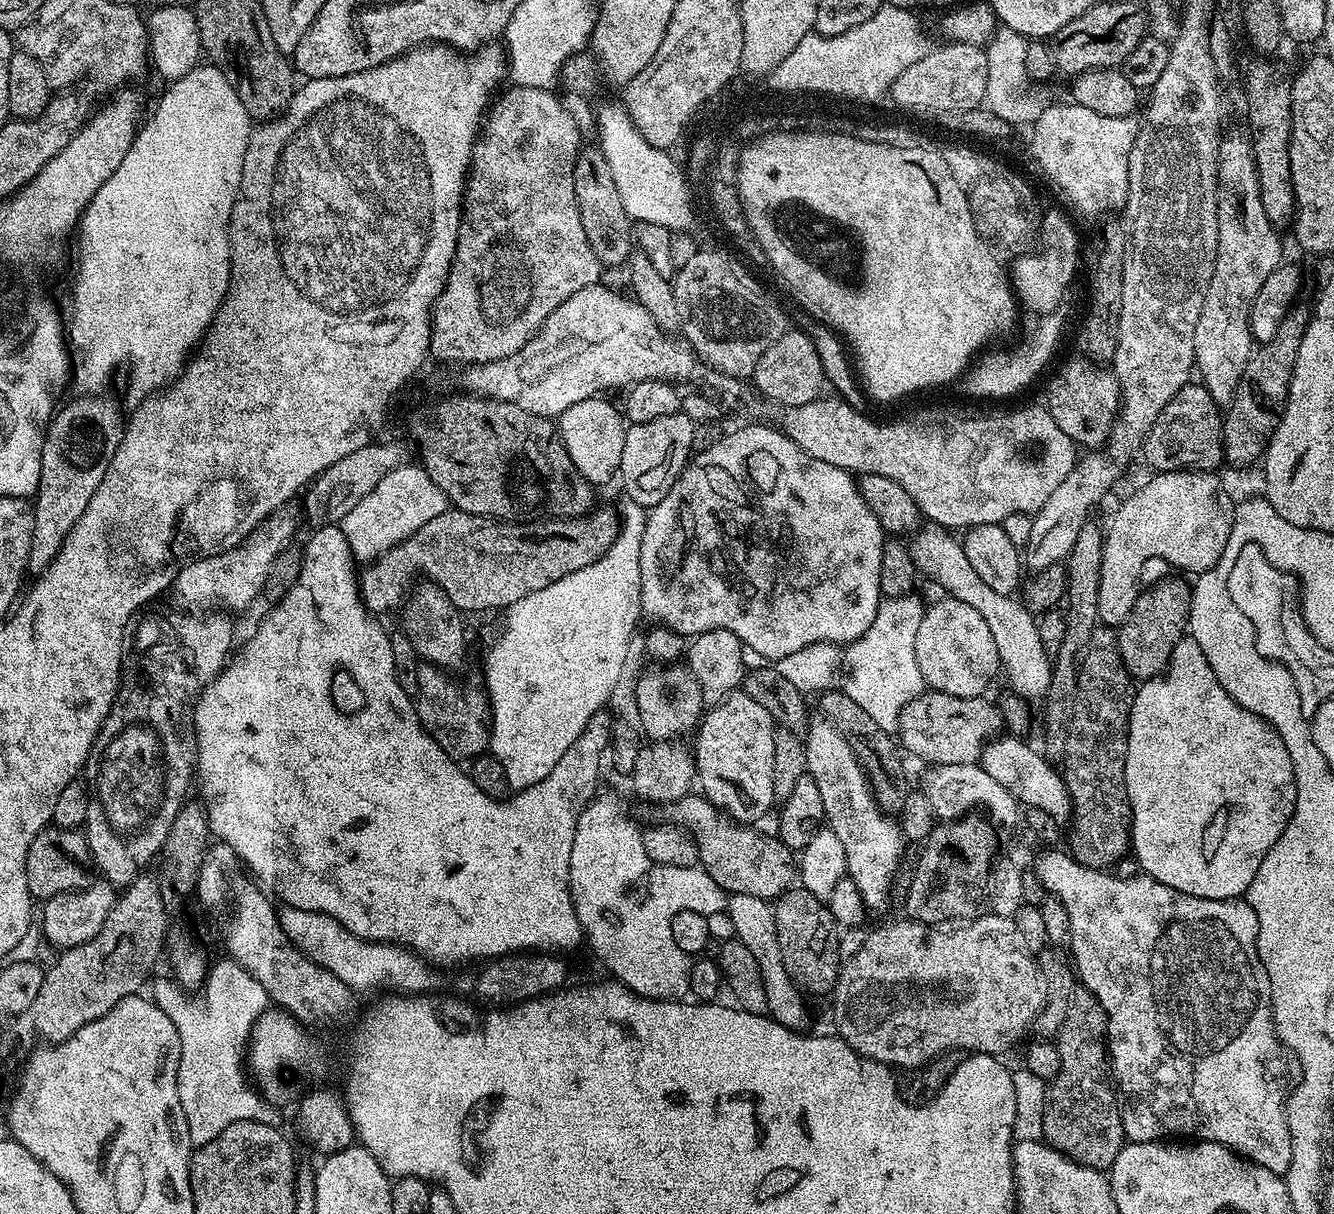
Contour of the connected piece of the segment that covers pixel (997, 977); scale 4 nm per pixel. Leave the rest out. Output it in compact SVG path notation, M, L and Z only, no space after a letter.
M989 913L976 920L965 921L953 928L924 924L920 921L901 921L882 926L870 933L860 948L849 959L847 957L841 965L839 978L832 991L834 1020L838 1026L836 1032L840 1039L846 1041L856 1053L862 1054L863 1057L894 1068L900 1066L918 1070L949 1050L980 1052L995 1056L1003 1055L1002 1052L1010 1049L1024 1030L1031 1027L1042 1007L1042 995L1040 996L1042 984L1039 979L1039 969L1036 967L1035 957L1025 946L1015 919Z

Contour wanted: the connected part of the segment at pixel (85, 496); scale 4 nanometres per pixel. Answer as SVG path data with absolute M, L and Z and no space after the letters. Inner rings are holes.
M80 394L75 398L77 400L70 401L61 412L59 409L53 415L42 442L42 474L32 509L34 538L30 542L30 558L27 559L28 572L34 576L43 573L58 550L62 550L62 542L66 542L70 530L74 530L74 522L82 518L86 506L90 506L90 498L94 498L94 490L98 490L98 482L102 482L102 474L106 474L106 466L110 466L124 437L125 413L120 413L119 406L108 394Z

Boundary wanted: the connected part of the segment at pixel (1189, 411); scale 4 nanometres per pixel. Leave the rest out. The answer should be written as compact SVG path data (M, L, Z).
M1190 382L1166 402L1166 408L1150 426L1150 434L1146 434L1142 456L1157 473L1184 469L1211 472L1225 463L1222 408L1210 398L1203 383Z

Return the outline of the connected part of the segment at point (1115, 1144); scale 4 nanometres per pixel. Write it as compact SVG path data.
M1083 986L1077 987L1068 996L1066 1018L1062 1018L1062 1026L1054 1037L1060 1059L1060 1069L1047 1085L1045 1110L1042 1114L1043 1139L1051 1148L1066 1154L1074 1162L1101 1170L1111 1169L1114 1158L1118 1158L1120 1149L1126 1143L1120 1117L1118 1092L1114 1087L1113 1077L1110 1075L1110 1057L1105 1044L1107 1030L1108 1019L1102 1006L1096 1000L1096 995Z

